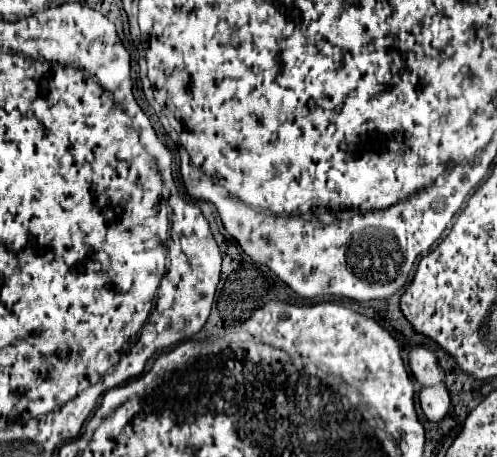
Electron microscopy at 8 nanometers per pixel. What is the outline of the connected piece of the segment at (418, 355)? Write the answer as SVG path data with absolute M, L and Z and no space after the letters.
M413 346L409 350L409 368L421 386L435 386L445 382L443 368L439 366L435 354L425 346Z

